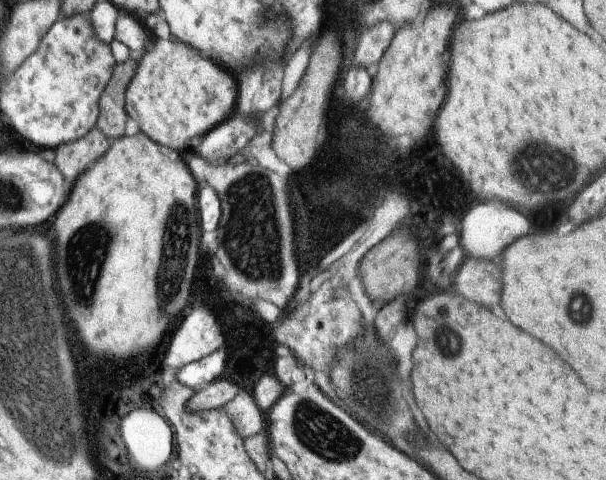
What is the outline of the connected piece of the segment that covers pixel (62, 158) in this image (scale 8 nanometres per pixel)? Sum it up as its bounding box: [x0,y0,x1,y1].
[55,125,111,188]

